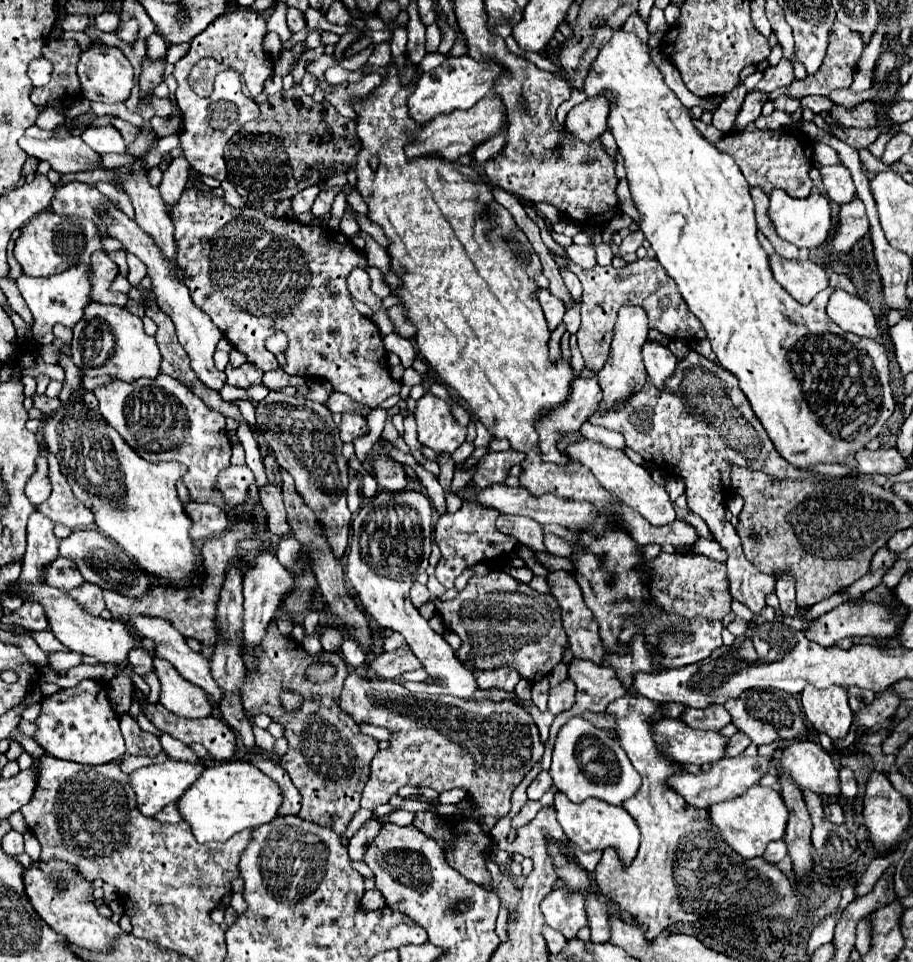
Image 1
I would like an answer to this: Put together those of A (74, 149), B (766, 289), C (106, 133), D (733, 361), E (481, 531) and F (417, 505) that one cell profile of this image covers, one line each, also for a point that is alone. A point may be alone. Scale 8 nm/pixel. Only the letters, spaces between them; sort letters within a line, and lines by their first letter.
A
B D
C
E
F

